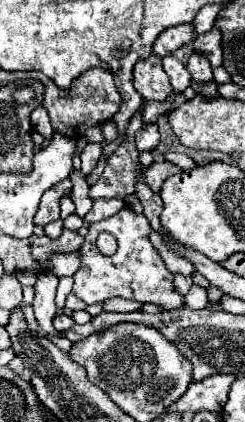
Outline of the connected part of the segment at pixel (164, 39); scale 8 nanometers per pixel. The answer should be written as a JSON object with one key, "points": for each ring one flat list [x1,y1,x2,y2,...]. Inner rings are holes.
{"points":[[190,23,170,27,164,33,160,33,160,37,156,39,154,55,158,55,158,57,172,55,176,49,180,49,186,43,190,43,192,39,194,39,194,27]]}

